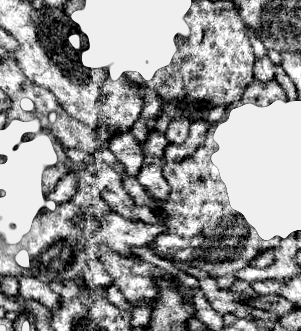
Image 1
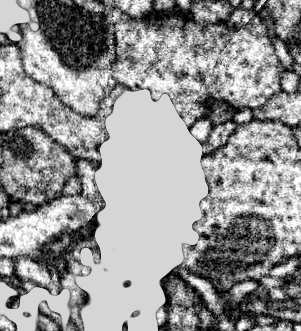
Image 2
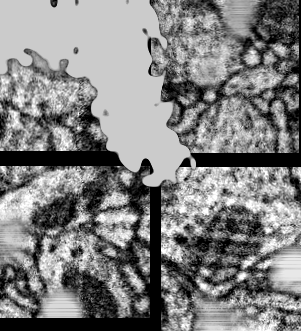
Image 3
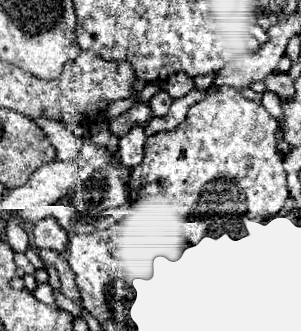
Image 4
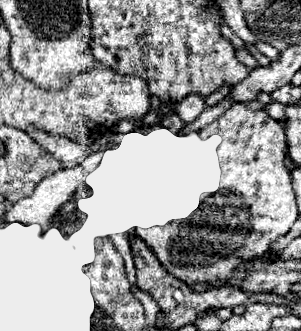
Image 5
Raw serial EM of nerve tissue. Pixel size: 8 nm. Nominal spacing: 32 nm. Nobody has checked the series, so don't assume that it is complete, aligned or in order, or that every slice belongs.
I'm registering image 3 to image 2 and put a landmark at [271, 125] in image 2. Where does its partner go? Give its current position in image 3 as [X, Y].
[235, 101]

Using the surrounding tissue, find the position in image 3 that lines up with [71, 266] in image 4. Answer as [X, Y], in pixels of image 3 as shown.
[37, 262]

